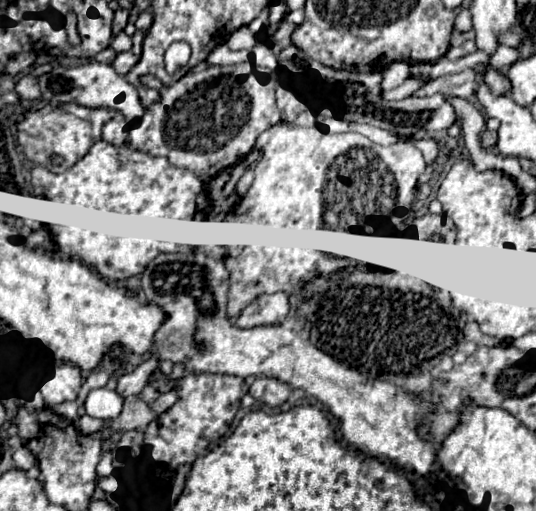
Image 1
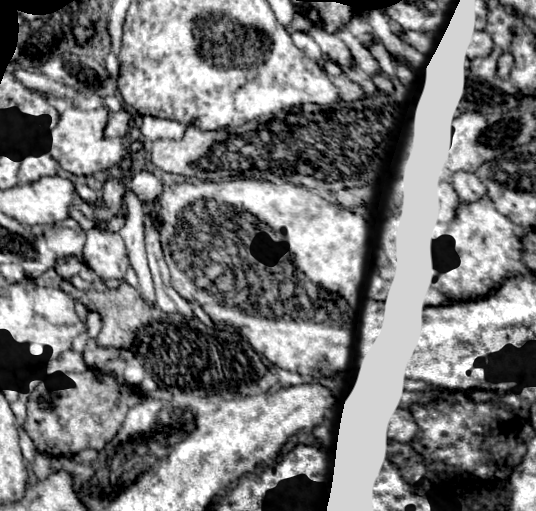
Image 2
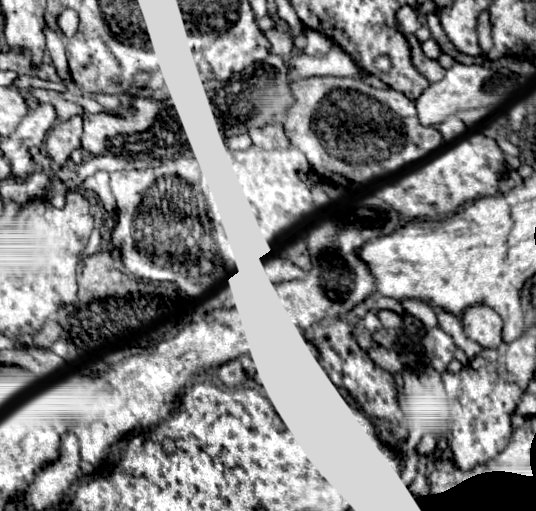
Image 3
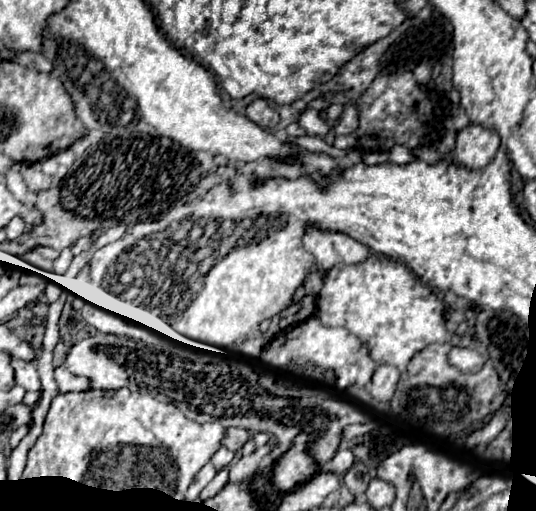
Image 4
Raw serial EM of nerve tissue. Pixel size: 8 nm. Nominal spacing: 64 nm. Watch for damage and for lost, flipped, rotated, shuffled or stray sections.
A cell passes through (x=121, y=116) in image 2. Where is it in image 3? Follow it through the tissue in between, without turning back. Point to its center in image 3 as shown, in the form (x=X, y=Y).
(x=16, y=161)

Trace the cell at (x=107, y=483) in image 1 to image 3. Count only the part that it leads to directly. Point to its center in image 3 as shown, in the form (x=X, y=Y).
(x=426, y=445)

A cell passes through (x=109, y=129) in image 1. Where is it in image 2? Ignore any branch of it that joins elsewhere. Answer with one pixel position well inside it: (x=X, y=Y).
(x=469, y=187)

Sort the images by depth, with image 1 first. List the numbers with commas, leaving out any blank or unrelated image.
1, 3, 4, 2

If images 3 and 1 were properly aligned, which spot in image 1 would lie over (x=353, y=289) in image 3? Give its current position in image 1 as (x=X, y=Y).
(x=187, y=348)

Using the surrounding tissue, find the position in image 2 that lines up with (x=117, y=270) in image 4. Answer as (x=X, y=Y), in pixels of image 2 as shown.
(x=190, y=261)

